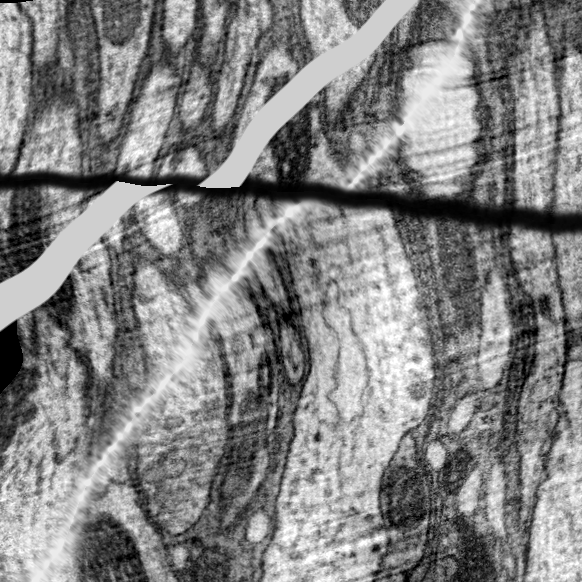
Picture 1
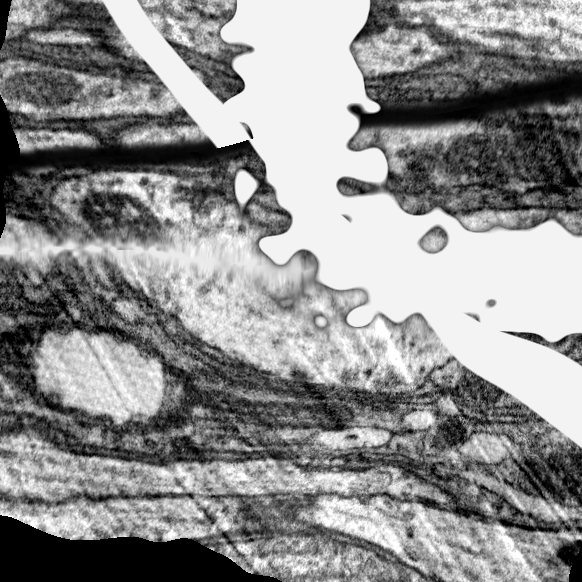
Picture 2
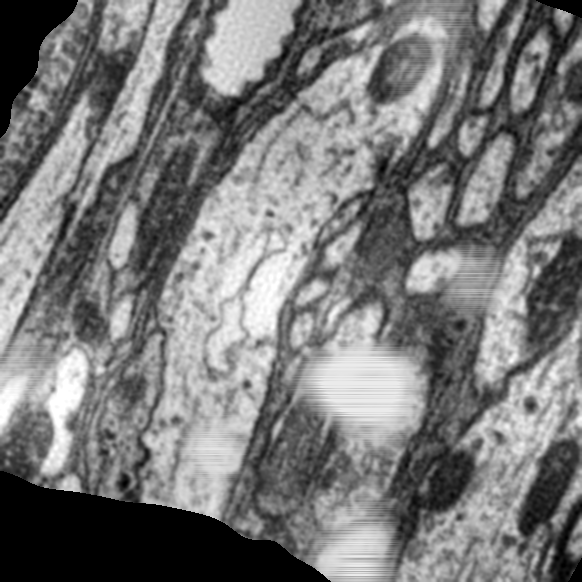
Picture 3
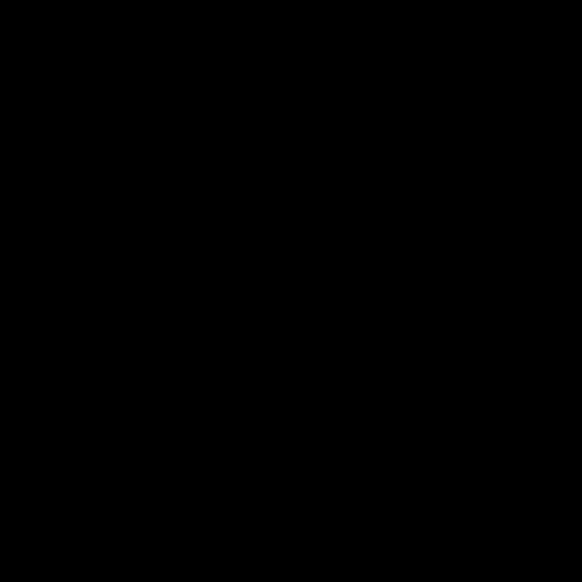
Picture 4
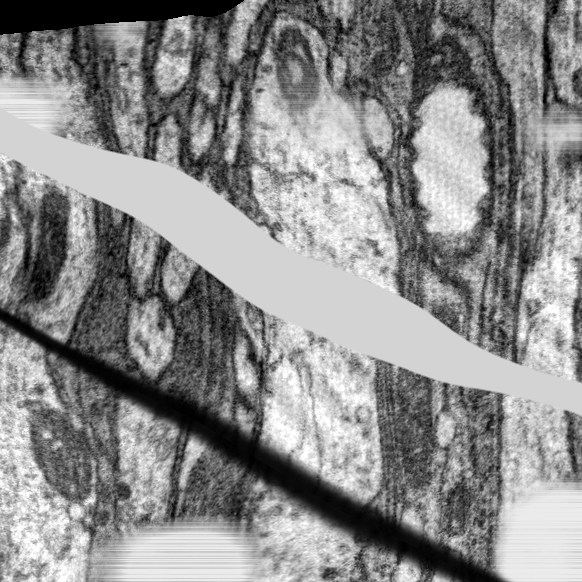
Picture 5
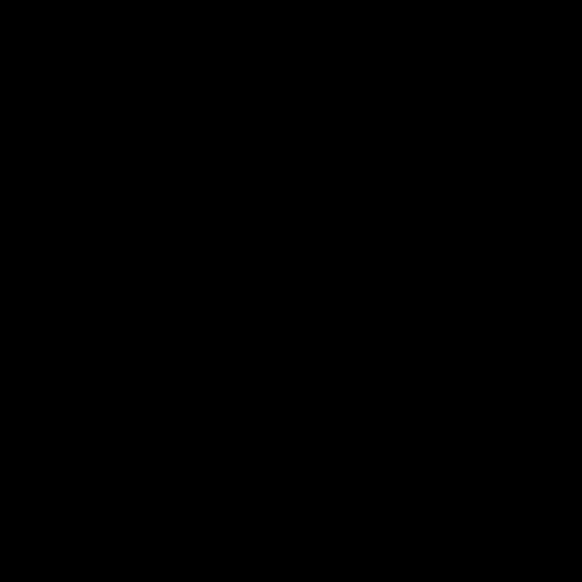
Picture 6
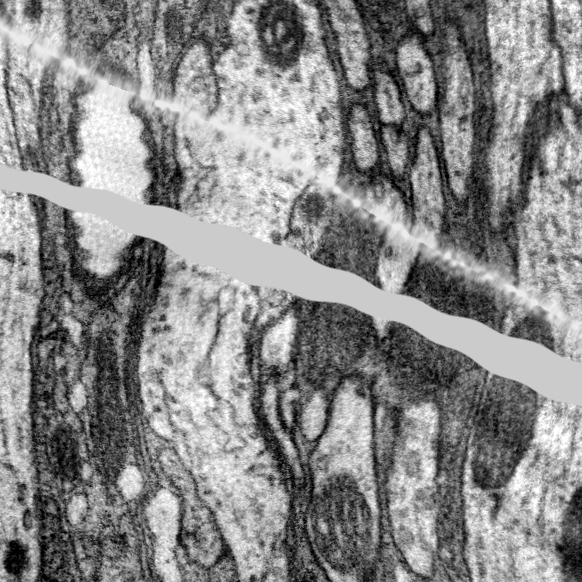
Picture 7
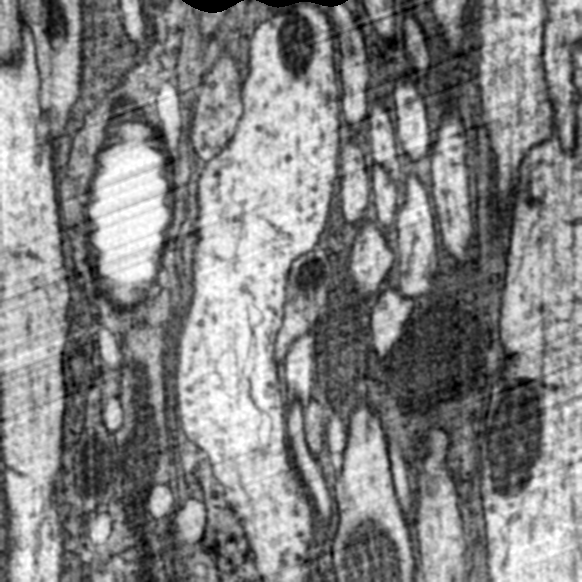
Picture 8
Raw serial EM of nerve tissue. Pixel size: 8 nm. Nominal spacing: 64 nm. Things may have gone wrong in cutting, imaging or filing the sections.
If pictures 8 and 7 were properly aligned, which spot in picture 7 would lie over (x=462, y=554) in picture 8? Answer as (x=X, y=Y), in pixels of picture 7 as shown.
(x=435, y=533)

